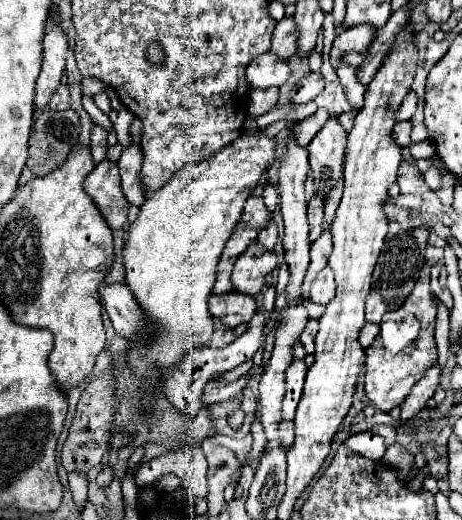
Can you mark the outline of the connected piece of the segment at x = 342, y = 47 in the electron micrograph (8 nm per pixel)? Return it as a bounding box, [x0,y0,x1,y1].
[330,25,376,67]

